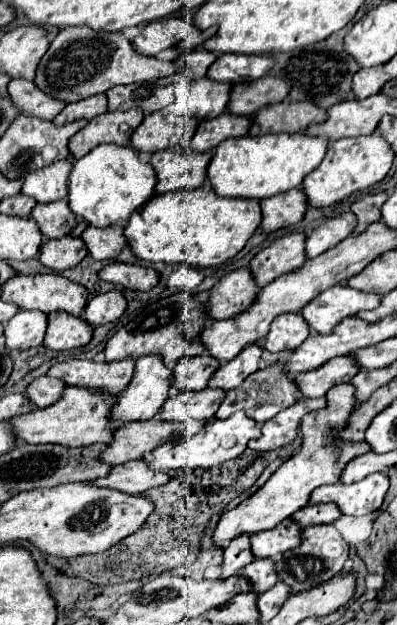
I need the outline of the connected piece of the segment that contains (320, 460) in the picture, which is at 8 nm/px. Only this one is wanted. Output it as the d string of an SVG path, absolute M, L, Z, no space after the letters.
M341 383L337 387L331 387L329 395L325 395L325 397L327 397L327 407L305 415L305 419L301 421L301 435L303 435L301 451L295 453L289 461L285 461L255 495L251 495L249 499L239 503L235 509L223 513L219 525L213 533L215 545L223 547L223 545L227 545L227 541L231 541L233 537L237 537L241 533L259 533L259 531L273 529L283 519L291 517L297 509L305 507L309 503L311 493L317 487L329 485L329 483L339 483L339 479L343 475L341 471L345 471L345 467L351 459L371 451L367 441L339 441L337 439L337 433L341 433L343 427L347 427L349 417L351 417L353 409L357 407L355 385Z

